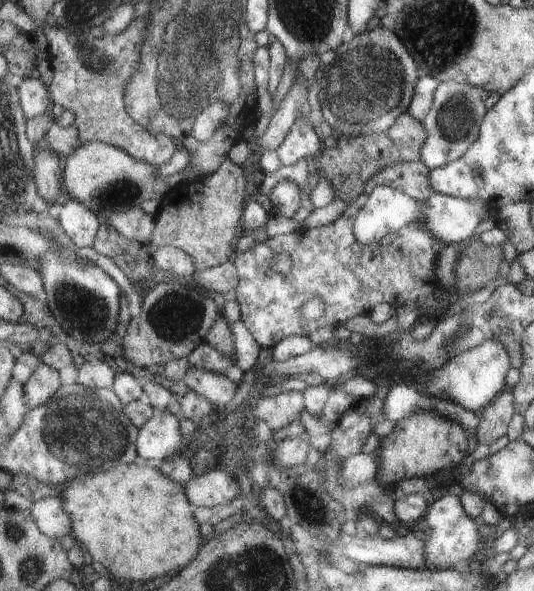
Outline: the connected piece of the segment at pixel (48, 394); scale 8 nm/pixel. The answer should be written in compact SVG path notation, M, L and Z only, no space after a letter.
M43 362L25 385L25 403L28 409L37 409L47 403L61 386L61 375Z

